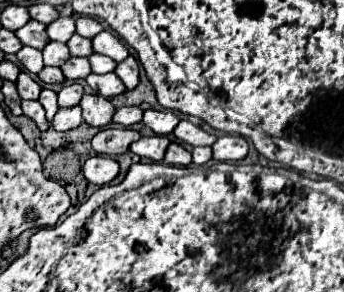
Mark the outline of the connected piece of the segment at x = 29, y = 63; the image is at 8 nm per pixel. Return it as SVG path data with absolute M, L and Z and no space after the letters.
M24 47L24 49L18 51L16 57L18 57L22 69L24 69L26 73L30 73L30 75L36 75L36 73L44 67L44 63L42 63L42 53L40 53L38 49Z

